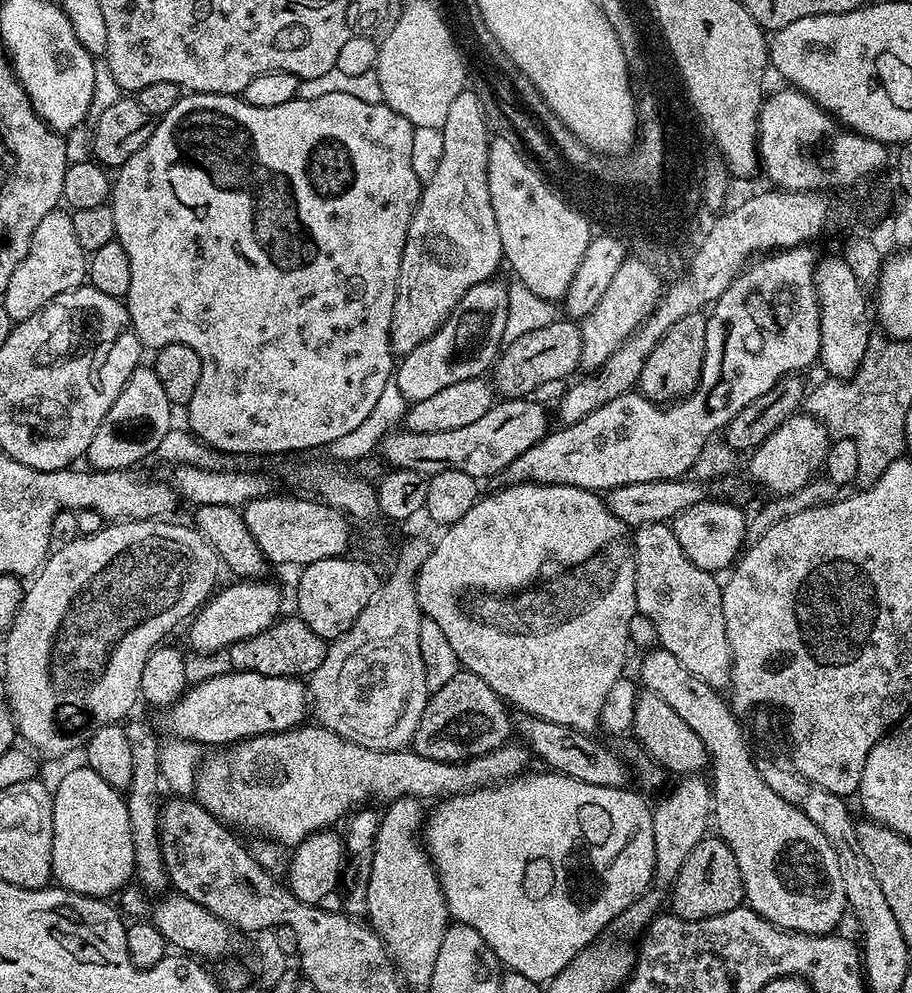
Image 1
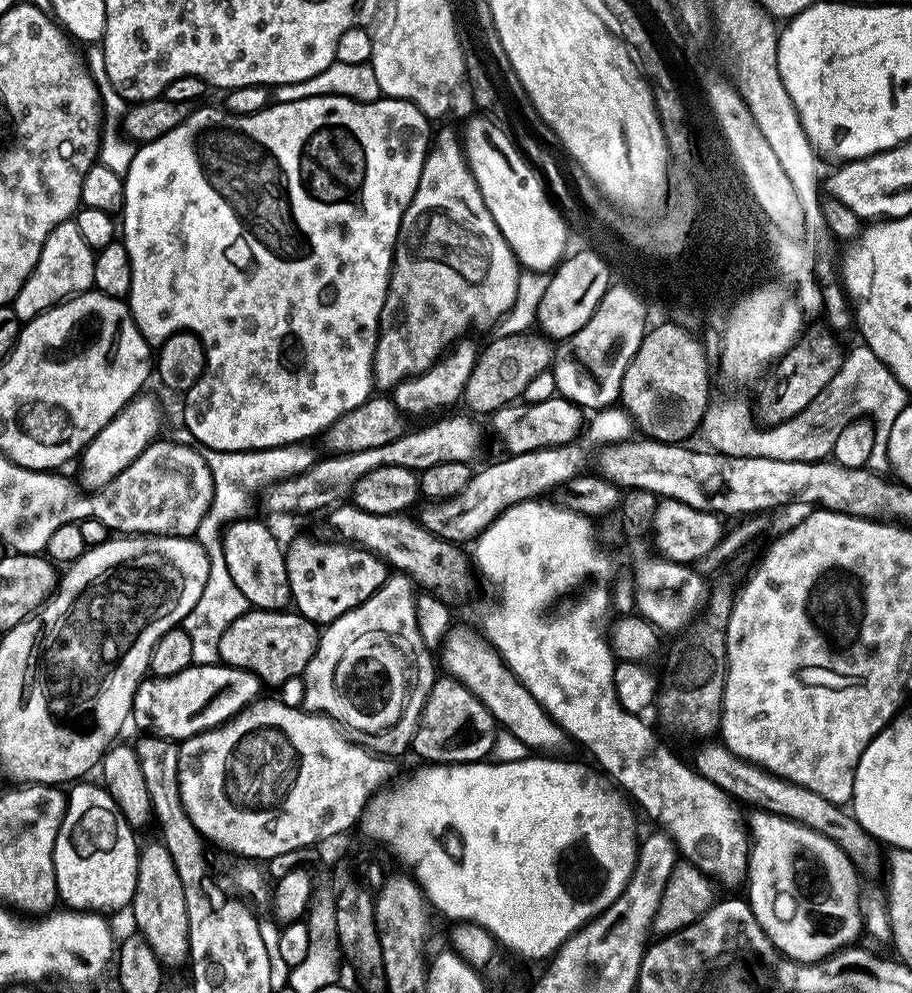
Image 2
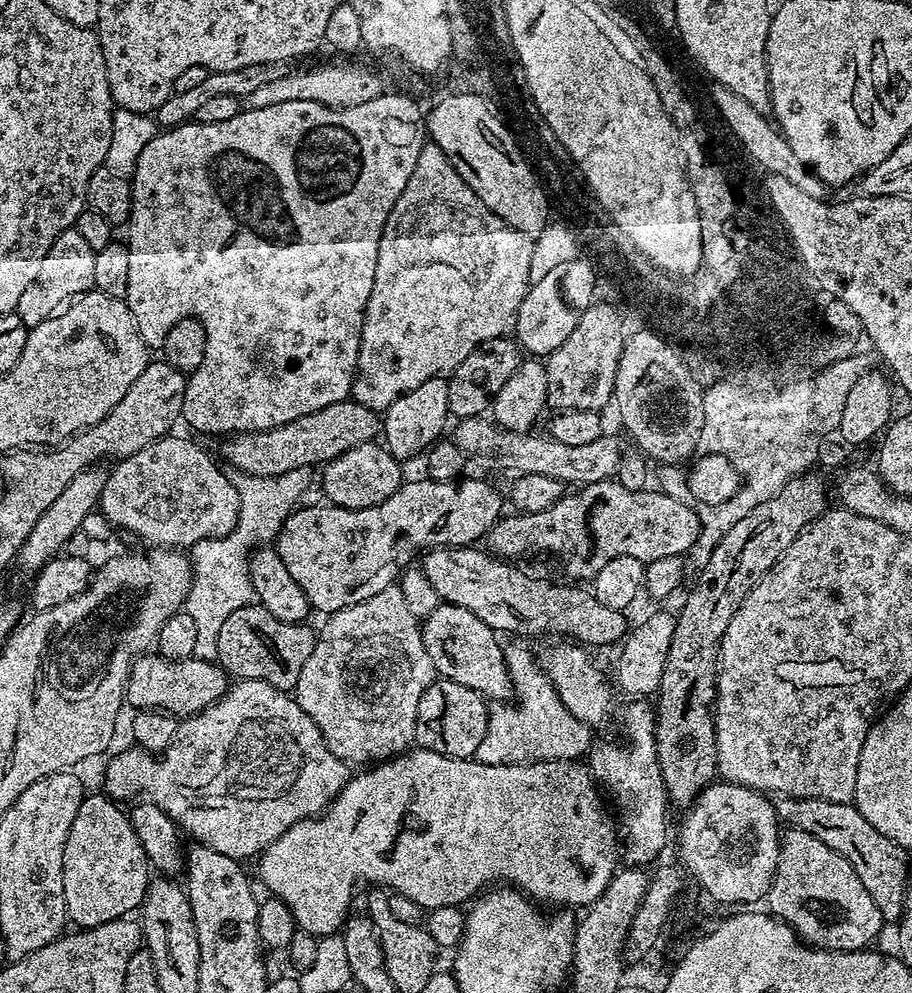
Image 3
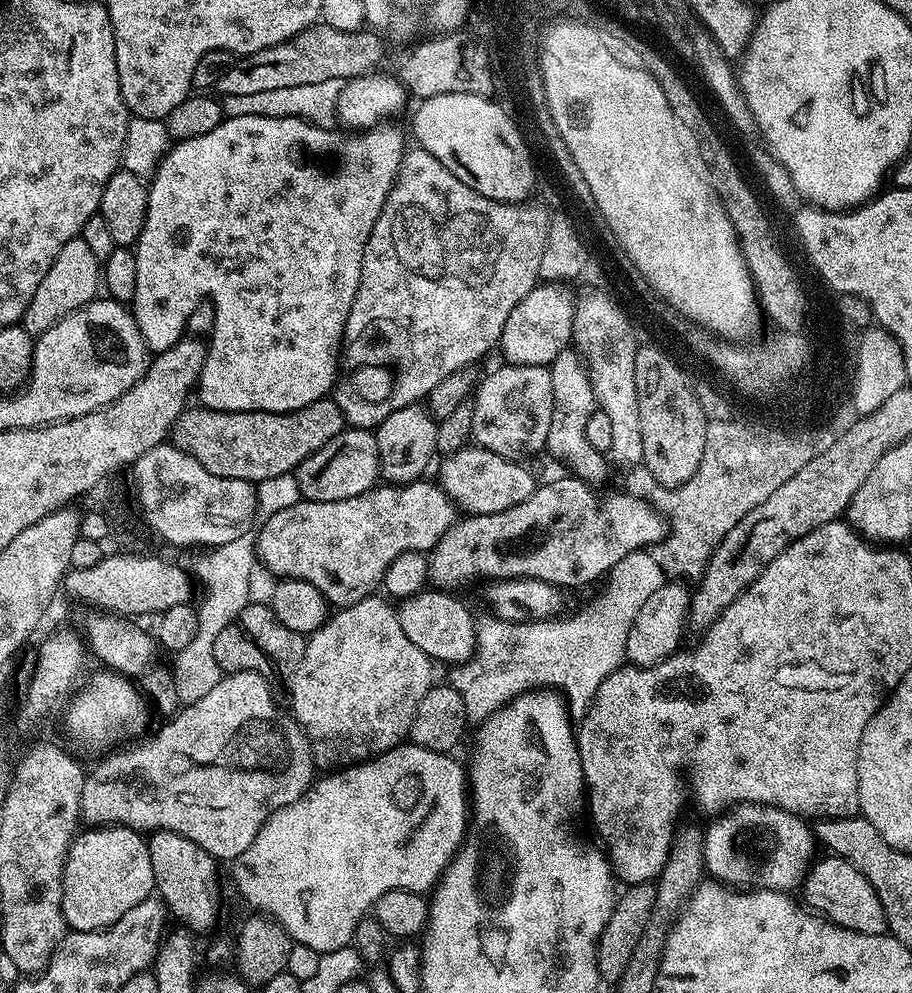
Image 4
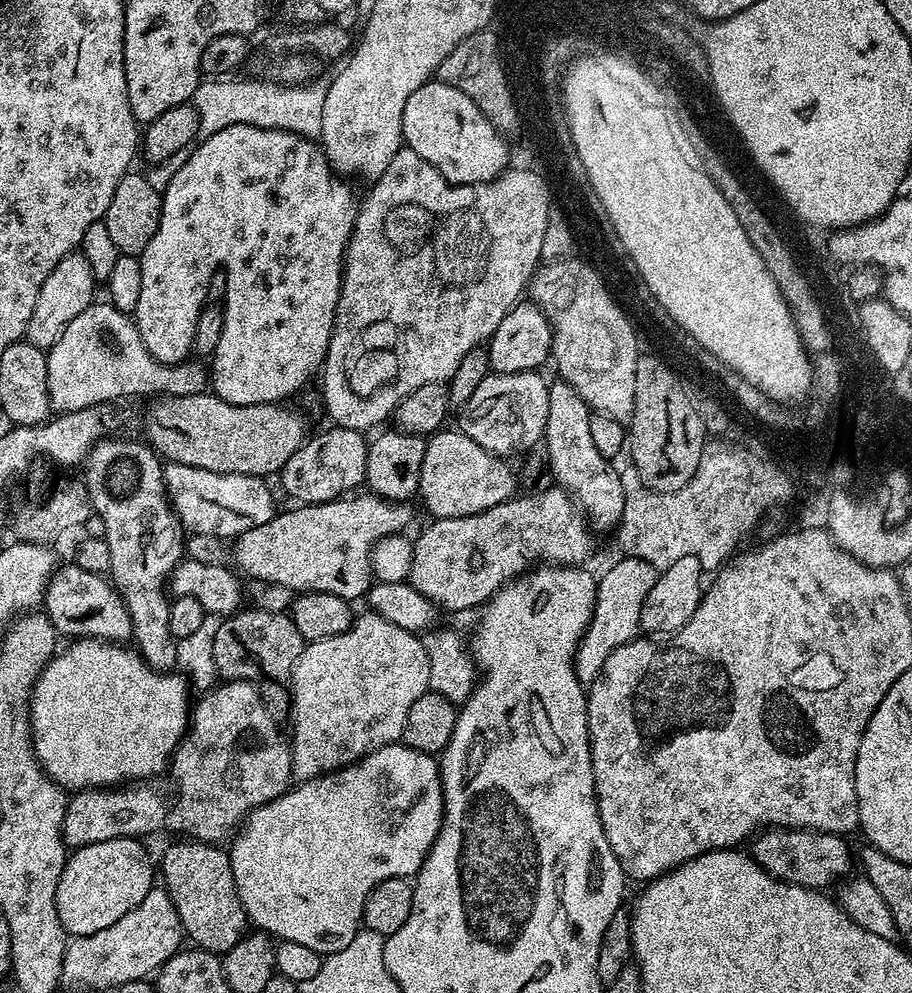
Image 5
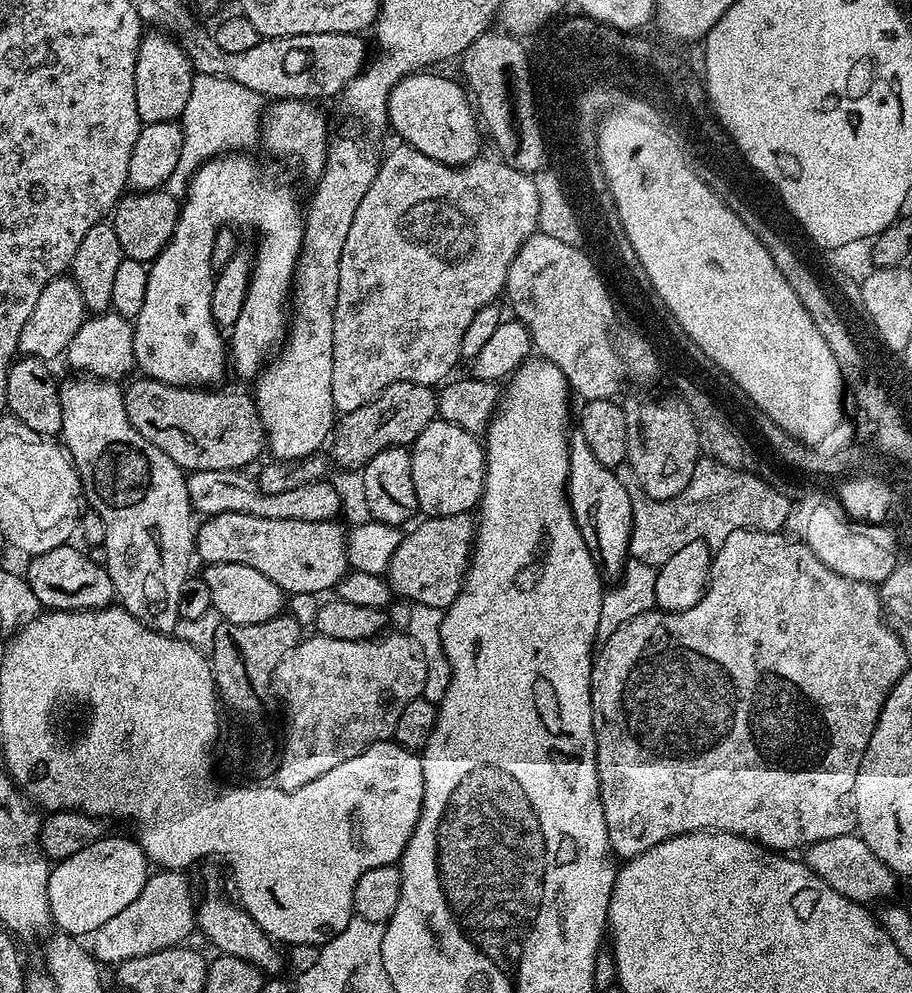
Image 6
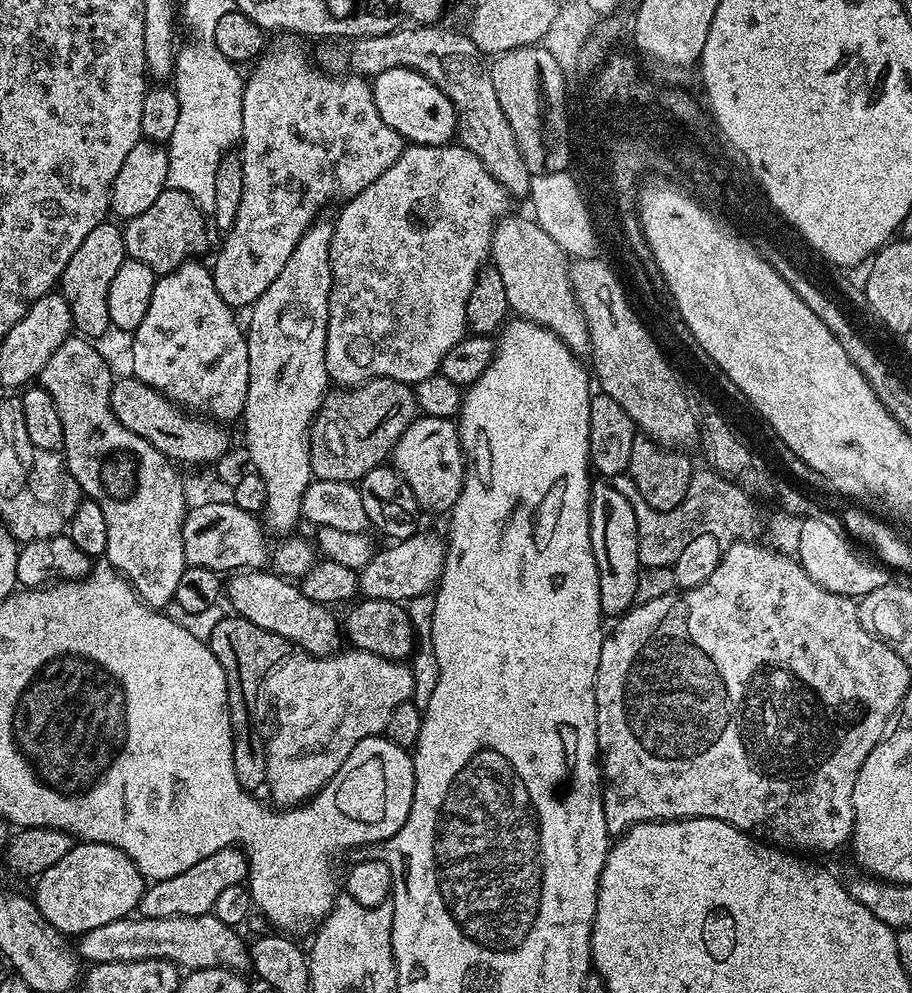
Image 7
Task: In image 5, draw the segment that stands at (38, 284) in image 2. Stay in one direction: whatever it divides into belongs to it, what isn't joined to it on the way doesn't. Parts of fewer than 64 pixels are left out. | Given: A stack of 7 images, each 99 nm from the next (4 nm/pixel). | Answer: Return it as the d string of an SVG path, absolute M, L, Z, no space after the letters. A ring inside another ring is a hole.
M77 250L62 258L62 262L50 270L50 278L42 282L42 290L38 290L38 302L34 302L34 314L30 314L26 339L39 348L52 348L62 330L66 330L66 326L70 326L70 322L97 299L96 288L98 282L94 270L90 270L90 262L86 262L83 252Z

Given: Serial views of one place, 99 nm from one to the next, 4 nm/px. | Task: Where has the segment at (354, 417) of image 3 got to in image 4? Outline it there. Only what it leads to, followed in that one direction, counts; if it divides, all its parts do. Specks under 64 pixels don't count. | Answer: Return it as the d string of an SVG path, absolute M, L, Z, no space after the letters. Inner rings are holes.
M323 398L296 412L219 412L203 406L189 407L177 418L171 443L190 454L218 478L238 478L257 486L264 479L295 473L304 459L326 446L346 428L335 399Z

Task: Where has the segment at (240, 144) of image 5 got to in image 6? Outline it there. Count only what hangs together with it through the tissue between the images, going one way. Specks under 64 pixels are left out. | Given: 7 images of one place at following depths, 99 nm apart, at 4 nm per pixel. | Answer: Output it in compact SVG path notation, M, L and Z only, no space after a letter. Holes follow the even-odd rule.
M243 151L226 152L223 156L215 156L214 159L208 160L200 167L188 182L188 190L182 197L180 205L180 216L176 220L174 226L174 234L170 238L170 242L158 254L156 260L151 261L148 268L148 281L146 282L146 302L142 302L142 310L136 315L134 327L132 330L132 341L134 342L134 358L136 359L135 367L141 368L143 375L150 380L158 382L166 382L173 384L179 388L204 388L205 386L216 386L220 379L224 376L224 367L228 364L228 356L224 353L224 340L222 330L214 322L212 311L210 310L210 298L214 290L214 273L210 268L210 252L211 246L214 245L215 232L219 230L221 225L235 226L237 229L254 230L258 236L258 250L252 258L252 273L249 276L247 298L244 300L243 308L238 316L238 322L230 330L230 364L233 370L242 378L253 379L264 366L267 358L277 349L277 346L283 341L286 334L287 313L286 307L291 291L293 274L296 271L297 256L301 250L301 240L304 237L304 217L302 215L302 204L296 201L296 192L288 184L283 184L280 180L275 180L262 165L256 164L256 160L252 154L245 154Z

